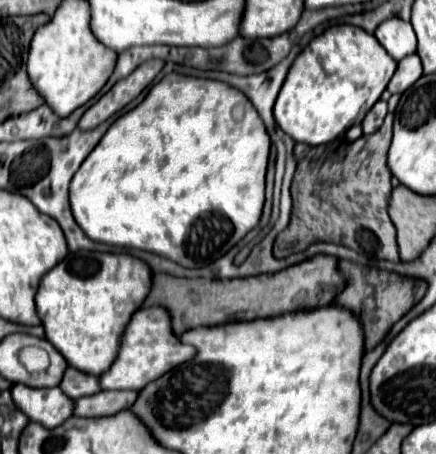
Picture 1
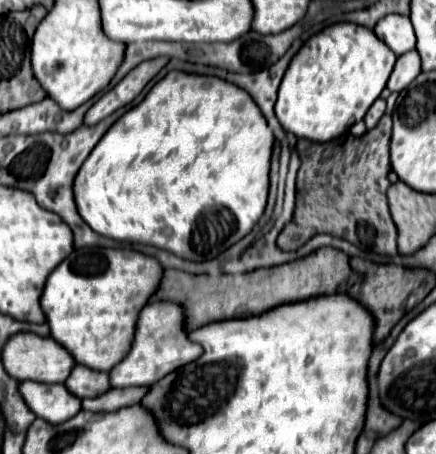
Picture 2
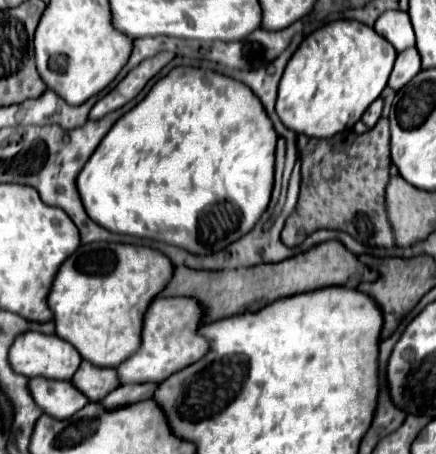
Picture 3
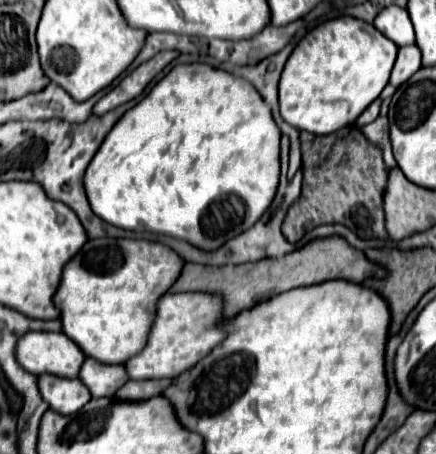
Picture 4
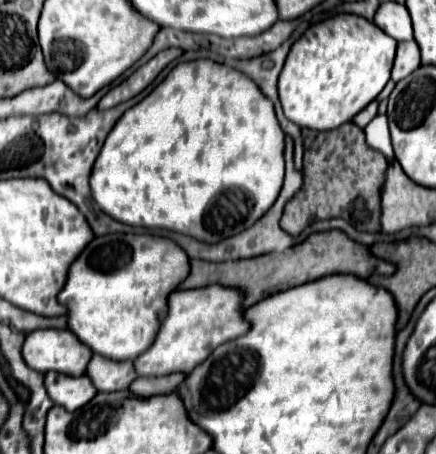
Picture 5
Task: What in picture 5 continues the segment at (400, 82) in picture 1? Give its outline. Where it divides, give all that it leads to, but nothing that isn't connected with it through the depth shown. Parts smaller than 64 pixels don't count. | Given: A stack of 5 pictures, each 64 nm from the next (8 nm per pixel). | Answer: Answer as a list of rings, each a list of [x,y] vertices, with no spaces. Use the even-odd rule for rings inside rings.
[[[414,40],[408,42],[408,44],[398,44],[396,60],[394,60],[394,68],[392,68],[392,80],[400,82],[408,74],[412,74],[418,66],[420,66],[420,48],[418,48],[418,44]]]

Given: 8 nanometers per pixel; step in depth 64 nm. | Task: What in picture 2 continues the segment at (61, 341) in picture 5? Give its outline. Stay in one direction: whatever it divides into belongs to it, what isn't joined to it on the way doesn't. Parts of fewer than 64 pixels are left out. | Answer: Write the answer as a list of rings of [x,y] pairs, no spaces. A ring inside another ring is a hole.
[[[24,332],[24,334],[14,334],[2,348],[2,364],[4,370],[24,382],[24,380],[32,380],[32,382],[42,382],[42,384],[62,384],[70,370],[72,370],[72,356],[68,356],[68,352],[64,352],[64,348],[60,348],[52,338],[42,338],[38,334],[32,332]]]

